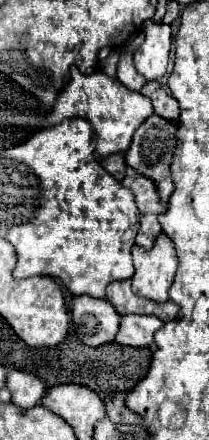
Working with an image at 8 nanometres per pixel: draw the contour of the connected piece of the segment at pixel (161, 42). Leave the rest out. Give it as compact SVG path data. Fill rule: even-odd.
M147 24L145 42L133 54L135 68L147 80L159 80L167 72L171 50L171 26L169 24Z

